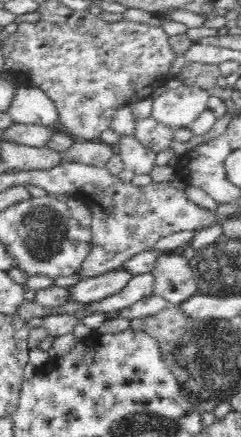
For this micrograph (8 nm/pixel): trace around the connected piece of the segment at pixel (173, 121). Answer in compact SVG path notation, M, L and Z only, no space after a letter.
M180 85L156 93L150 116L172 129L190 127L205 110L211 91Z

